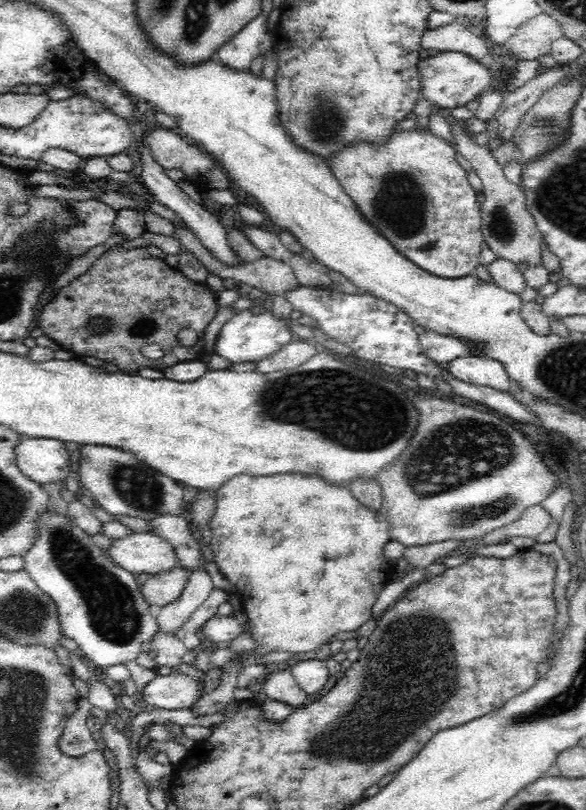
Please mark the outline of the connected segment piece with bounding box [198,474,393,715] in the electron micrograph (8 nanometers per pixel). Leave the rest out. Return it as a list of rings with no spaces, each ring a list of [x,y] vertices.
[[[239,474],[233,476],[224,486],[221,486],[215,492],[216,514],[210,520],[209,528],[213,534],[211,545],[212,552],[215,556],[216,566],[224,575],[228,582],[232,582],[236,586],[238,592],[242,594],[242,610],[246,618],[248,618],[247,626],[251,637],[256,642],[256,647],[246,652],[234,652],[232,656],[222,666],[221,683],[219,686],[201,697],[198,703],[202,715],[211,715],[214,713],[226,712],[228,704],[232,702],[234,689],[237,688],[236,681],[238,674],[246,668],[249,656],[255,656],[256,659],[263,659],[266,655],[272,652],[289,652],[294,654],[302,654],[303,652],[312,652],[322,645],[330,642],[330,639],[340,632],[348,632],[348,630],[359,629],[364,622],[368,622],[373,617],[372,606],[378,598],[380,591],[386,586],[390,580],[390,575],[393,572],[393,567],[390,565],[388,559],[384,556],[383,550],[386,542],[390,540],[389,525],[386,520],[376,511],[360,504],[360,501],[354,498],[349,487],[342,487],[340,485],[330,486],[328,482],[324,482],[318,476],[304,476],[304,474],[274,474],[274,476],[246,476],[246,474]]]

